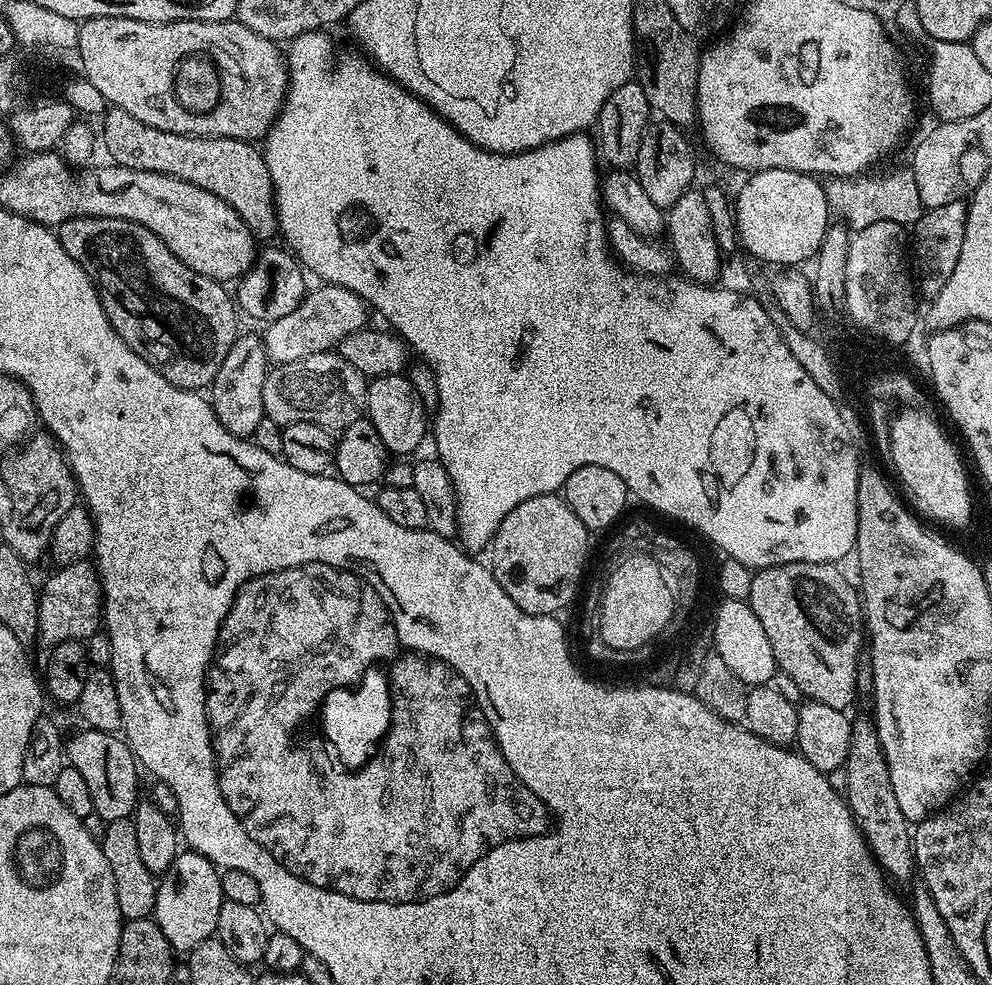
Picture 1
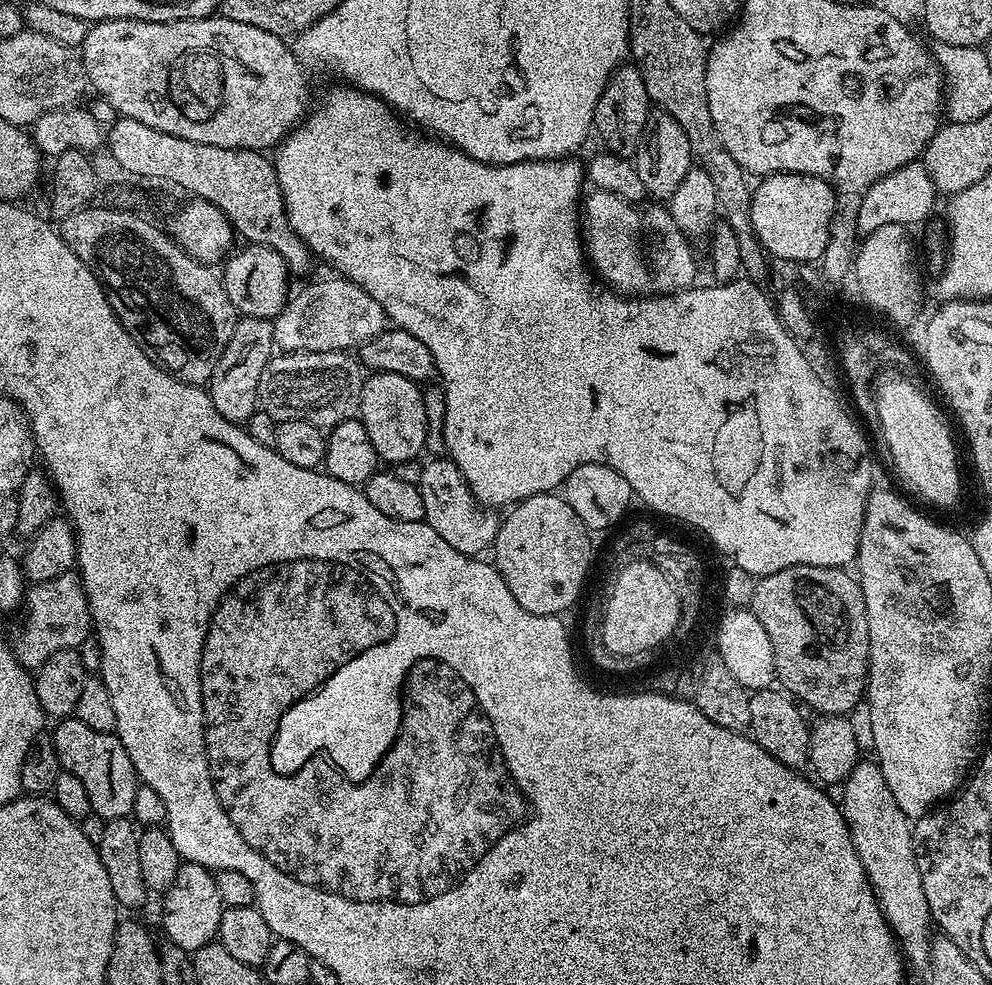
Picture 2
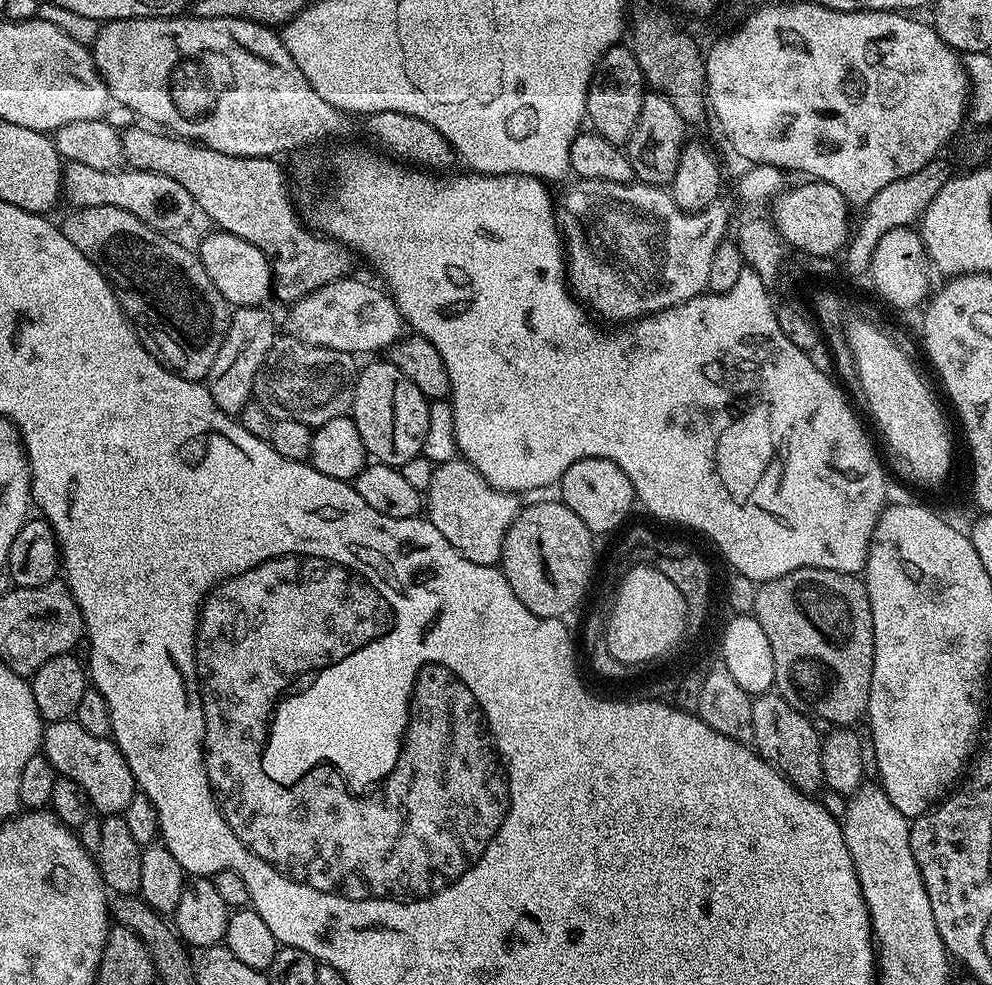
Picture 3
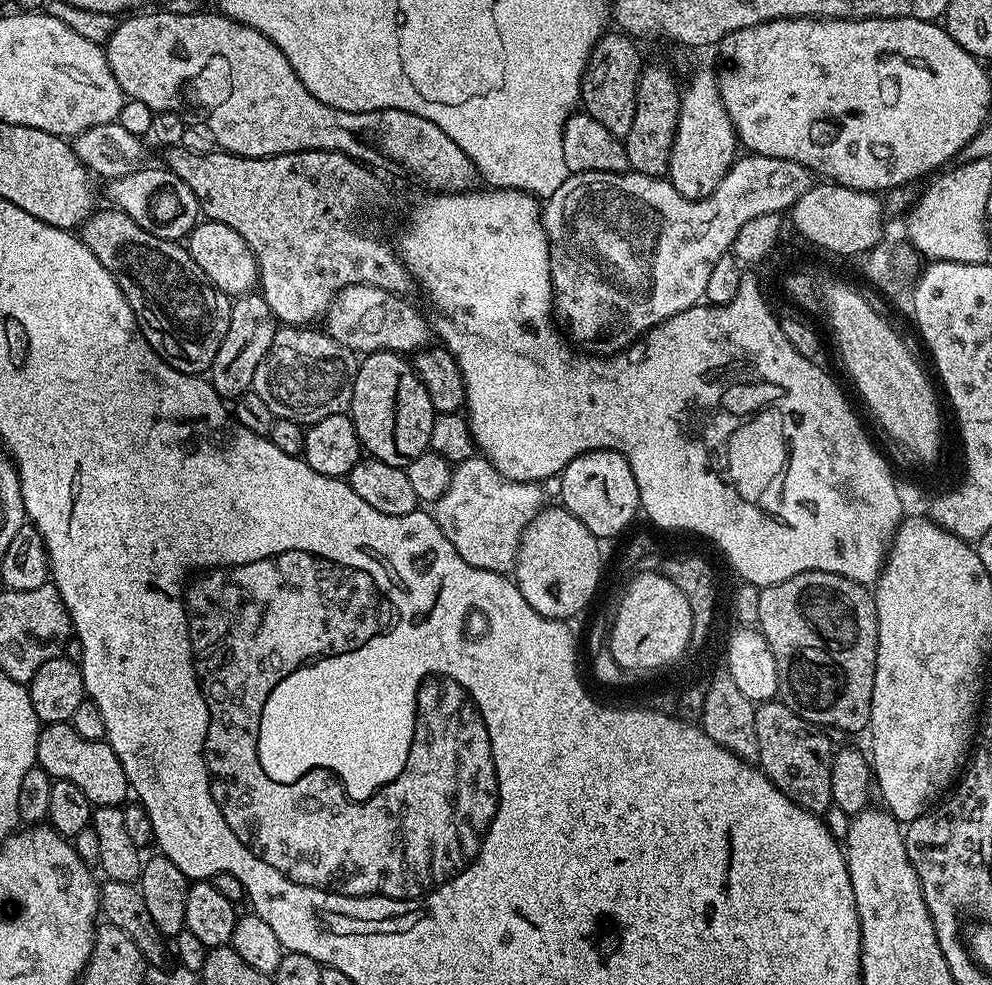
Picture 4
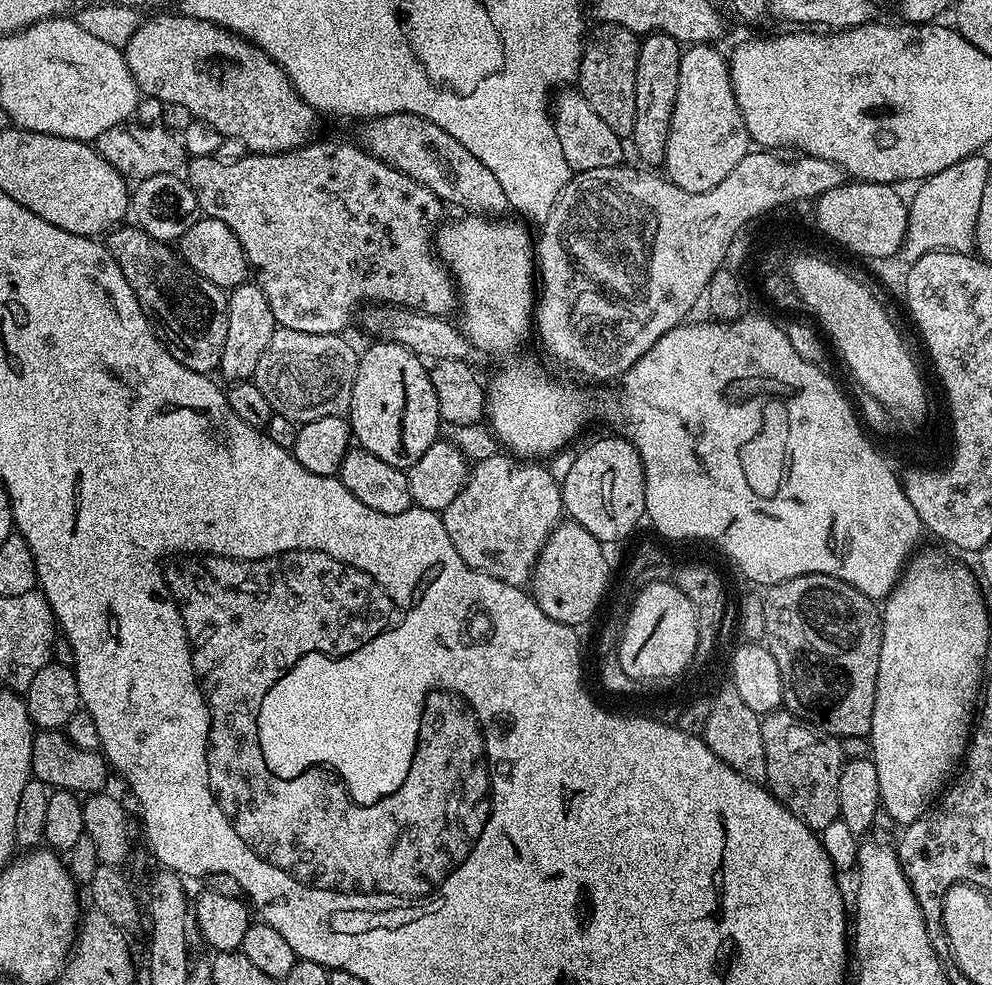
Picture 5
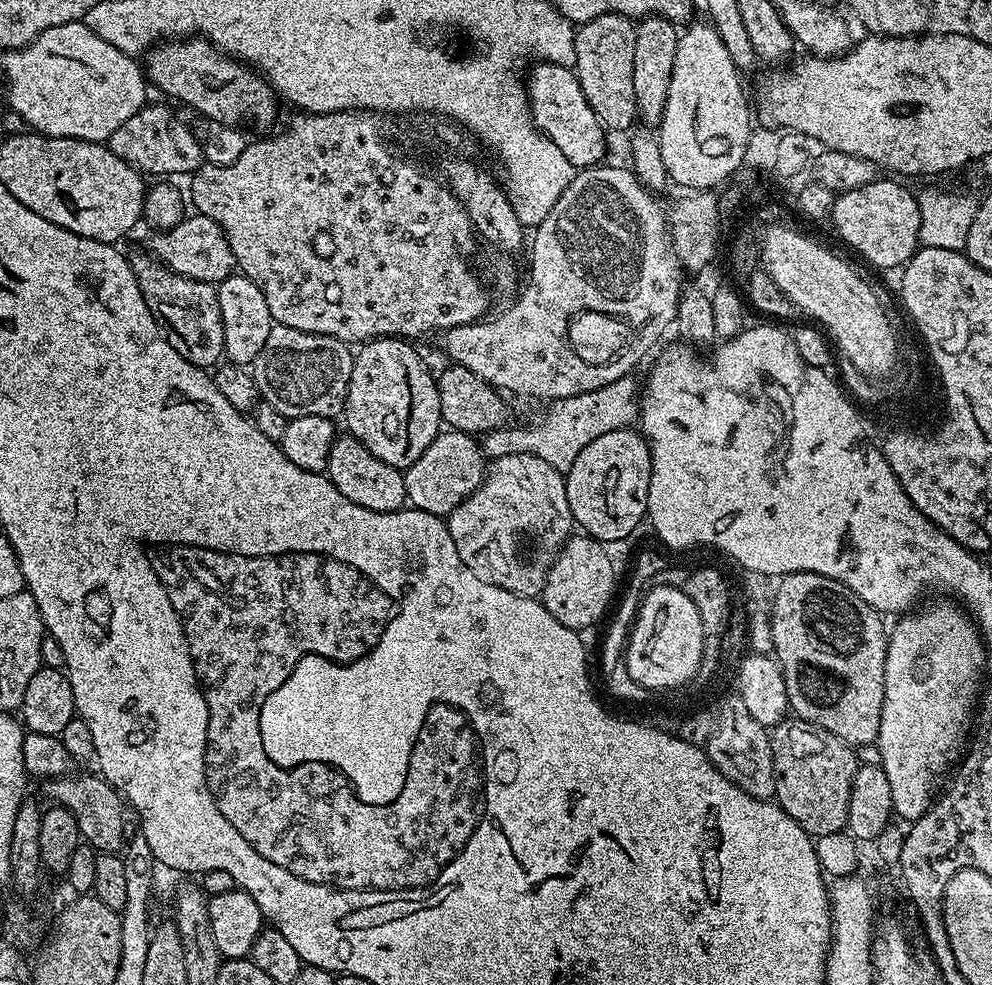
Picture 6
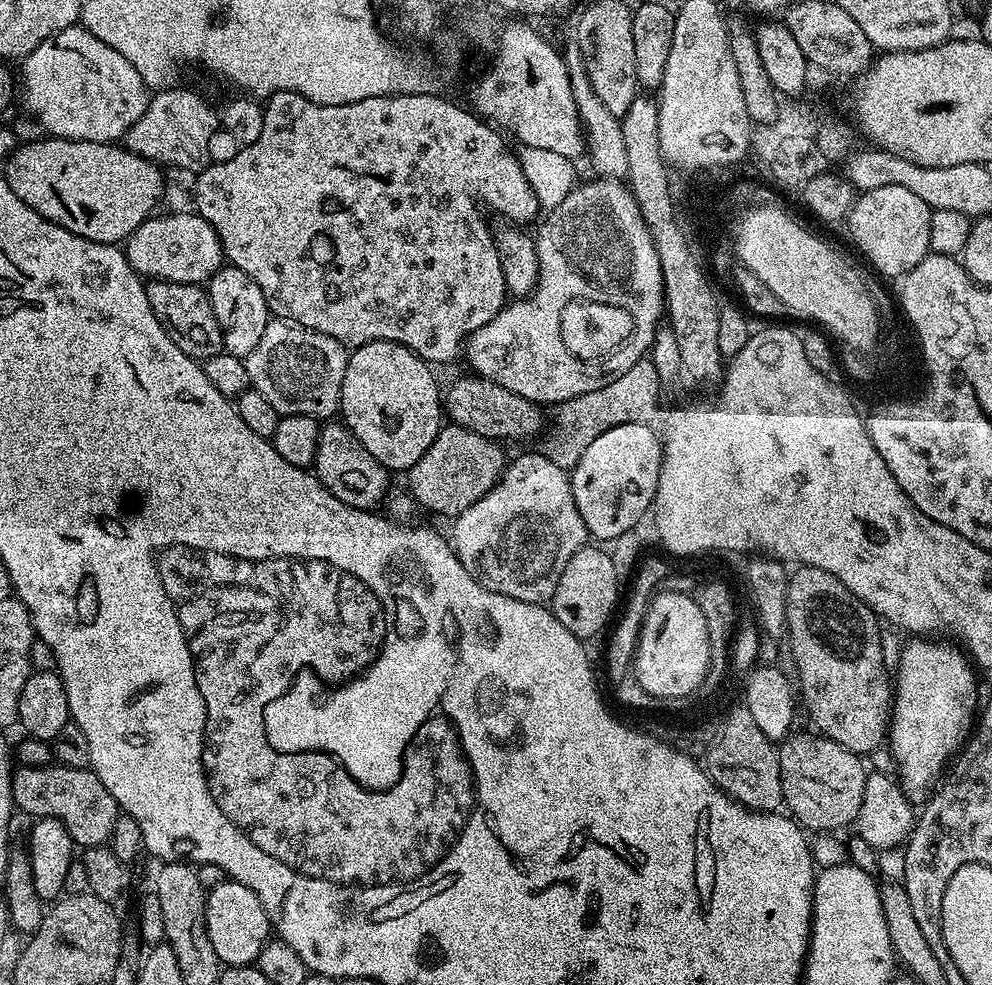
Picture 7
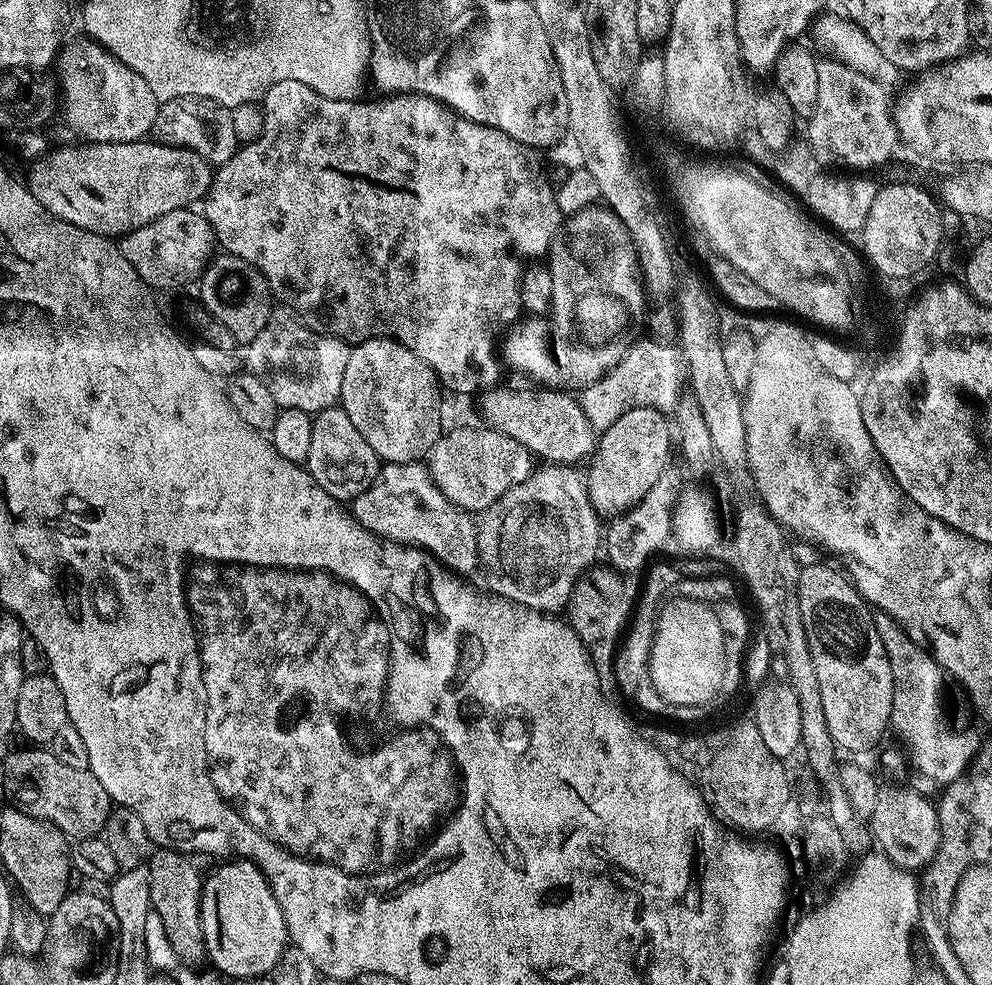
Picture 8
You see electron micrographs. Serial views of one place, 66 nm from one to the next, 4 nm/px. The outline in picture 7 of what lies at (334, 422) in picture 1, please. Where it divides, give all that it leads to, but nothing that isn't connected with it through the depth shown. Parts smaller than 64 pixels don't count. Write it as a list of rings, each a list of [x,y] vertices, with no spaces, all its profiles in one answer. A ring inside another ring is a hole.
[[[279,318],[269,319],[268,325],[254,348],[244,360],[244,366],[249,372],[251,387],[281,416],[314,416],[317,418],[332,418],[339,413],[340,395],[342,394],[342,378],[346,378],[349,349],[340,344],[332,336],[315,332],[309,328],[301,328],[289,321]]]

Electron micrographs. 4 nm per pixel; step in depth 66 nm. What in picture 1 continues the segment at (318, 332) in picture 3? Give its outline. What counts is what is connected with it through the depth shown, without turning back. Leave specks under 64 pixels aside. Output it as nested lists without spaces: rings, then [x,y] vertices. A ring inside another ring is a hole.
[[[319,285],[318,289],[312,289],[305,293],[302,302],[294,308],[294,311],[286,314],[283,318],[271,321],[265,328],[266,332],[262,334],[264,348],[267,359],[274,364],[294,364],[306,357],[313,356],[315,353],[322,353],[335,349],[342,338],[354,332],[359,332],[361,328],[369,323],[370,309],[363,300],[360,300],[356,294],[345,287],[334,287],[332,285]]]

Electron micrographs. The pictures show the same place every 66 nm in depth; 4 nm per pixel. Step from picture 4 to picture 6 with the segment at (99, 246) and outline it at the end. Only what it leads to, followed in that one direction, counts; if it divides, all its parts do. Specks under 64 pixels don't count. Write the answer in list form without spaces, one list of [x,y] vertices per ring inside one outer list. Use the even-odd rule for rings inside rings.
[[[144,252],[138,253],[136,257],[133,255],[130,263],[138,278],[142,298],[146,298],[146,306],[150,306],[150,314],[154,314],[170,346],[174,346],[174,350],[178,350],[186,362],[199,368],[208,370],[219,365],[225,353],[223,316],[219,309],[217,289],[201,280],[191,280],[171,272],[155,256]]]

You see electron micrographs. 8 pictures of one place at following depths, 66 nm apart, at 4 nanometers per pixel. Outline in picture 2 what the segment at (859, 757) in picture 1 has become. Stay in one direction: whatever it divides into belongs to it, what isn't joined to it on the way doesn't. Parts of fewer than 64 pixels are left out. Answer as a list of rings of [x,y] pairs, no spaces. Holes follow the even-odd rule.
[[[861,759],[844,779],[842,791],[842,811],[848,833],[858,850],[858,858],[872,884],[876,901],[896,936],[896,943],[909,965],[927,965],[934,935],[931,928],[933,918],[922,890],[922,874],[918,874],[912,841],[913,821],[902,814],[902,806],[894,802],[894,794],[890,794],[890,786],[886,786],[886,778],[882,778],[882,770],[875,759]]]

